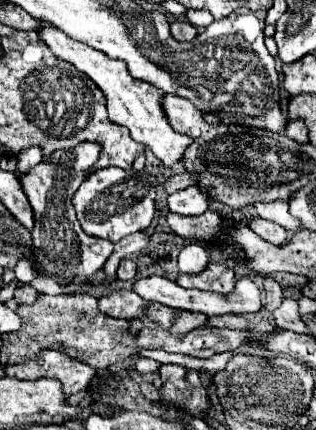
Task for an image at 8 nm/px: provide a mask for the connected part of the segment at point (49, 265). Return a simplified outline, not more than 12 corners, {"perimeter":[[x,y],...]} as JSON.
{"perimeter":[[98,143],[60,149],[20,179],[34,271],[90,279],[114,243],[86,235],[72,195]]}

